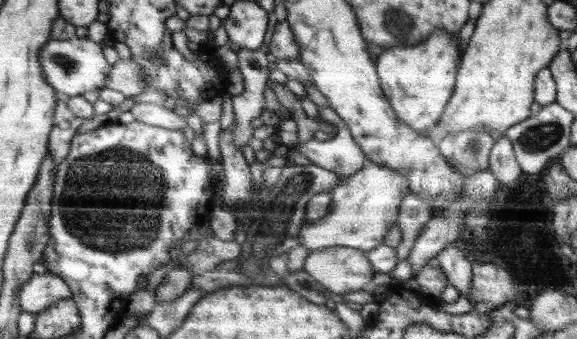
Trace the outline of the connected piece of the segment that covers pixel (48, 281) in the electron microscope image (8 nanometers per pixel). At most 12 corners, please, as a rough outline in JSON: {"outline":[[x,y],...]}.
{"outline":[[34,273],[19,290],[20,311],[37,314],[71,298],[57,275]]}

